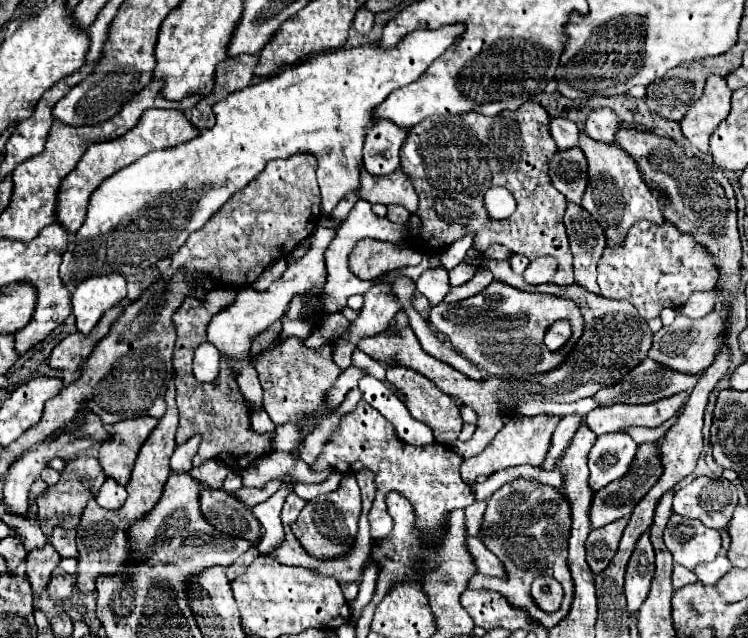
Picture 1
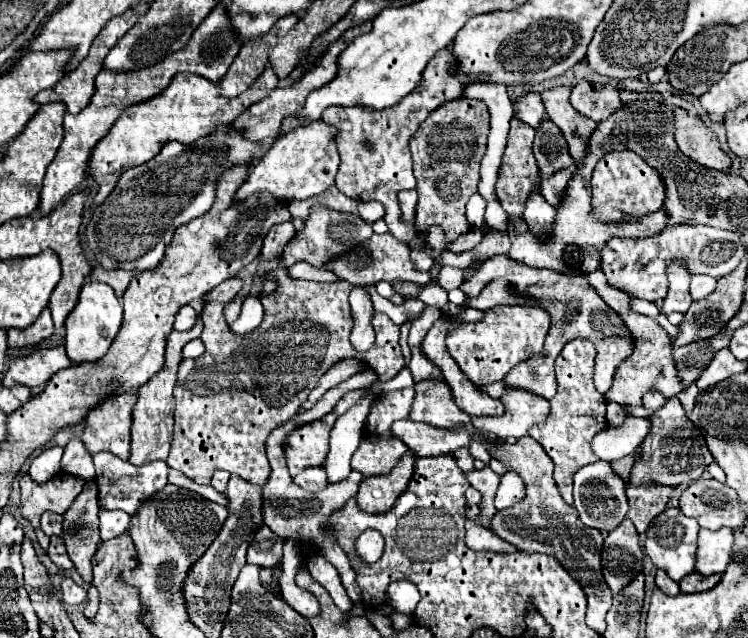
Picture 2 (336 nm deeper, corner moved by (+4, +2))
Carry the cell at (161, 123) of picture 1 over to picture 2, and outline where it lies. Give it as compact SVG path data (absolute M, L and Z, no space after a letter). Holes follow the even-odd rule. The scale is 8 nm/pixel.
M270 63L264 69L264 73L250 85L250 89L234 99L220 97L218 85L206 81L200 75L178 73L160 95L144 103L130 105L130 109L118 117L108 135L100 139L98 145L92 149L92 155L88 159L88 177L98 183L98 195L94 199L94 205L100 205L110 195L110 191L118 183L118 177L126 169L150 161L168 141L180 141L186 145L194 143L202 135L212 133L220 123L232 123L250 105L268 97L276 87L278 77L272 73Z

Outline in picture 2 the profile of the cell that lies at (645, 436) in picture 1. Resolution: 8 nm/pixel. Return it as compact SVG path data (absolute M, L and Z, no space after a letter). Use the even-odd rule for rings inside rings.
M690 385L688 389L684 389L684 391L680 391L676 397L678 397L682 407L686 409L686 413L690 413L692 411L692 407L694 407L694 399L696 399L696 395L698 395L698 387L696 385Z

